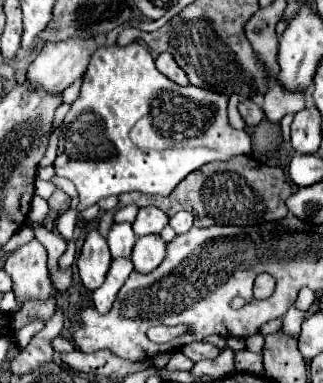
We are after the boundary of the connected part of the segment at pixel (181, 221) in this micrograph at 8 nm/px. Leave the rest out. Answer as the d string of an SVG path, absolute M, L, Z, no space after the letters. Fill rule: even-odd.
M177 212L171 220L169 220L171 228L177 232L177 234L185 234L189 232L189 228L193 226L193 216L191 212Z

